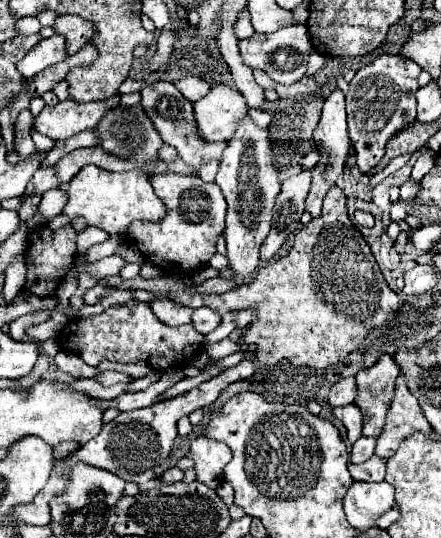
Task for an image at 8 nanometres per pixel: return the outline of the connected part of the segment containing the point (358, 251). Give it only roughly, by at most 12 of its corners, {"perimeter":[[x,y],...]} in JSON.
{"perimeter":[[334,185],[292,251],[222,295],[172,273],[100,285],[252,309],[256,361],[326,369],[400,297]]}

